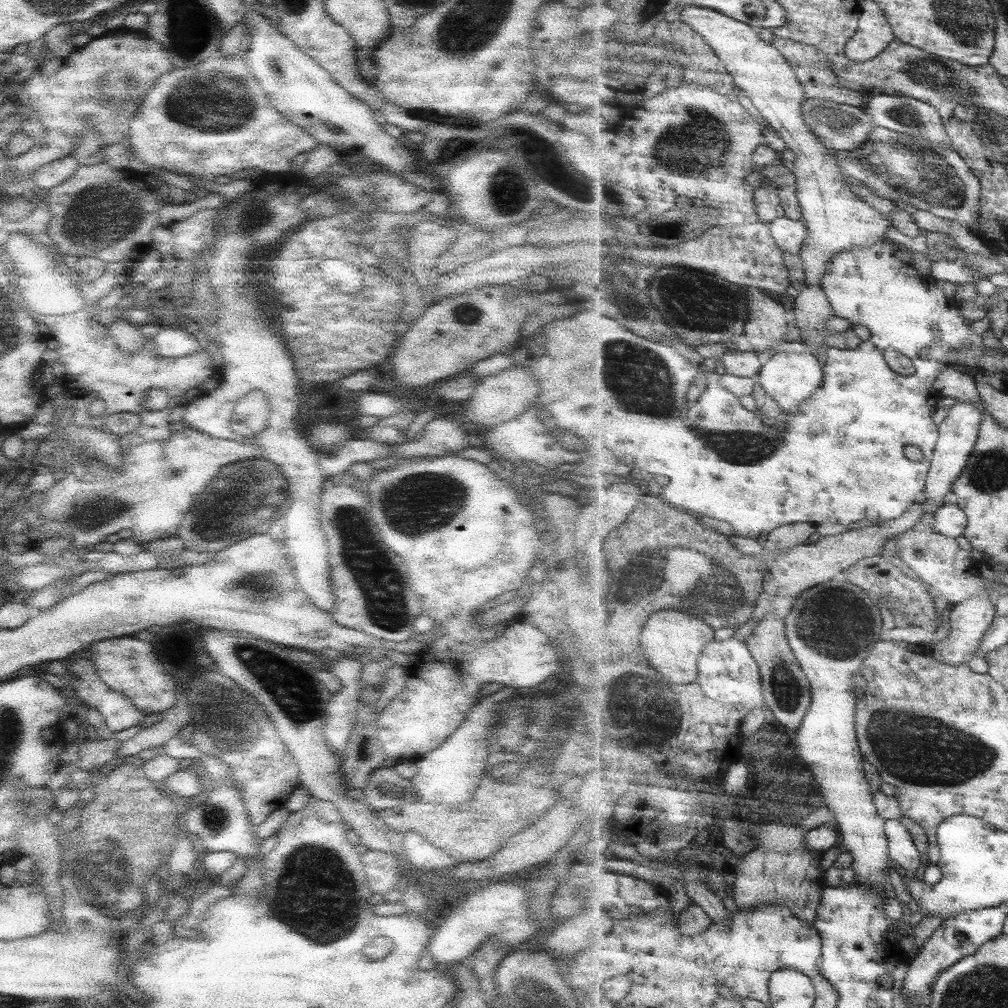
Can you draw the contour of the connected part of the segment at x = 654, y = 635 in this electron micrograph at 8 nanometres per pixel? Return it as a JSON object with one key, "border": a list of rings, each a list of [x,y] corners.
{"border":[[[660,610],[650,618],[642,634],[642,646],[646,648],[646,656],[652,662],[652,666],[656,666],[656,670],[672,678],[672,682],[690,684],[700,674],[698,660],[704,652],[704,646],[714,638],[716,638],[716,630],[700,616],[682,610]]]}

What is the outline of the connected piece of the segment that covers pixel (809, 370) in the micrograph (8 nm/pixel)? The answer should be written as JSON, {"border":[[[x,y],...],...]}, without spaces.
{"border":[[[780,352],[776,356],[765,358],[764,366],[758,375],[758,382],[764,387],[767,394],[772,396],[786,414],[792,414],[804,406],[823,385],[825,379],[825,364],[818,360],[818,356],[806,352],[804,354],[786,354]]]}

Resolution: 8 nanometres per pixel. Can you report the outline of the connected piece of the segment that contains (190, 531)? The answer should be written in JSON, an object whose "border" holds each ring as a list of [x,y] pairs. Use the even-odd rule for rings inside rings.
{"border":[[[266,457],[236,462],[223,467],[212,485],[199,494],[181,522],[177,536],[180,536],[185,548],[194,553],[220,552],[234,542],[268,532],[274,520],[288,512],[291,502],[288,481],[280,466]]]}

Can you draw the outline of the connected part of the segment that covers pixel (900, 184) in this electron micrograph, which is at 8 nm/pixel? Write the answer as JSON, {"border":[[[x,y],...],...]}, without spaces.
{"border":[[[878,125],[874,127],[870,138],[859,149],[841,151],[833,149],[838,164],[848,178],[856,178],[866,186],[874,188],[882,199],[892,199],[892,201],[912,204],[912,206],[916,206],[920,210],[933,212],[936,216],[960,221],[962,224],[972,228],[972,230],[976,225],[980,224],[983,183],[979,175],[972,170],[967,160],[958,151],[952,147],[936,145],[931,140],[921,136],[896,132],[888,127]]]}

